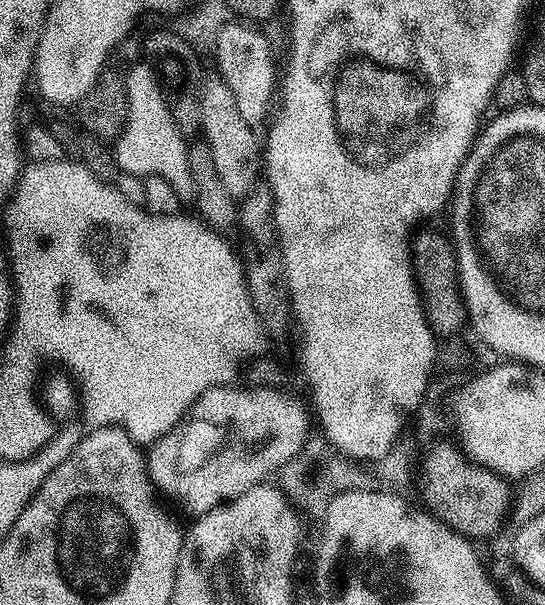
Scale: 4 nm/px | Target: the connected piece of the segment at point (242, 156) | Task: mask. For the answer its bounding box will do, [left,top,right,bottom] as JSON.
[200,75,262,198]

